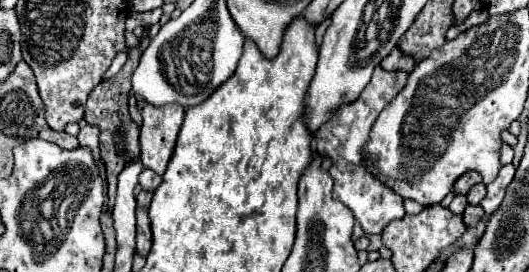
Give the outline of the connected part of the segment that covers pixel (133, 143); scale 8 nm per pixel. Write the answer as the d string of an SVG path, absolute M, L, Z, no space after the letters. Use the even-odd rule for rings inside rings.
M133 47L129 51L129 59L123 65L123 69L115 77L99 83L89 93L89 99L87 99L87 105L85 105L85 119L87 119L87 123L97 125L101 129L101 161L107 167L109 211L111 211L113 199L115 199L117 175L121 173L121 169L125 167L125 163L129 163L129 161L133 161L133 159L139 157L139 127L131 121L129 111L127 111L127 99L129 99L129 89L131 89L131 75L133 75L133 71L137 67L137 61L139 61L139 49Z

